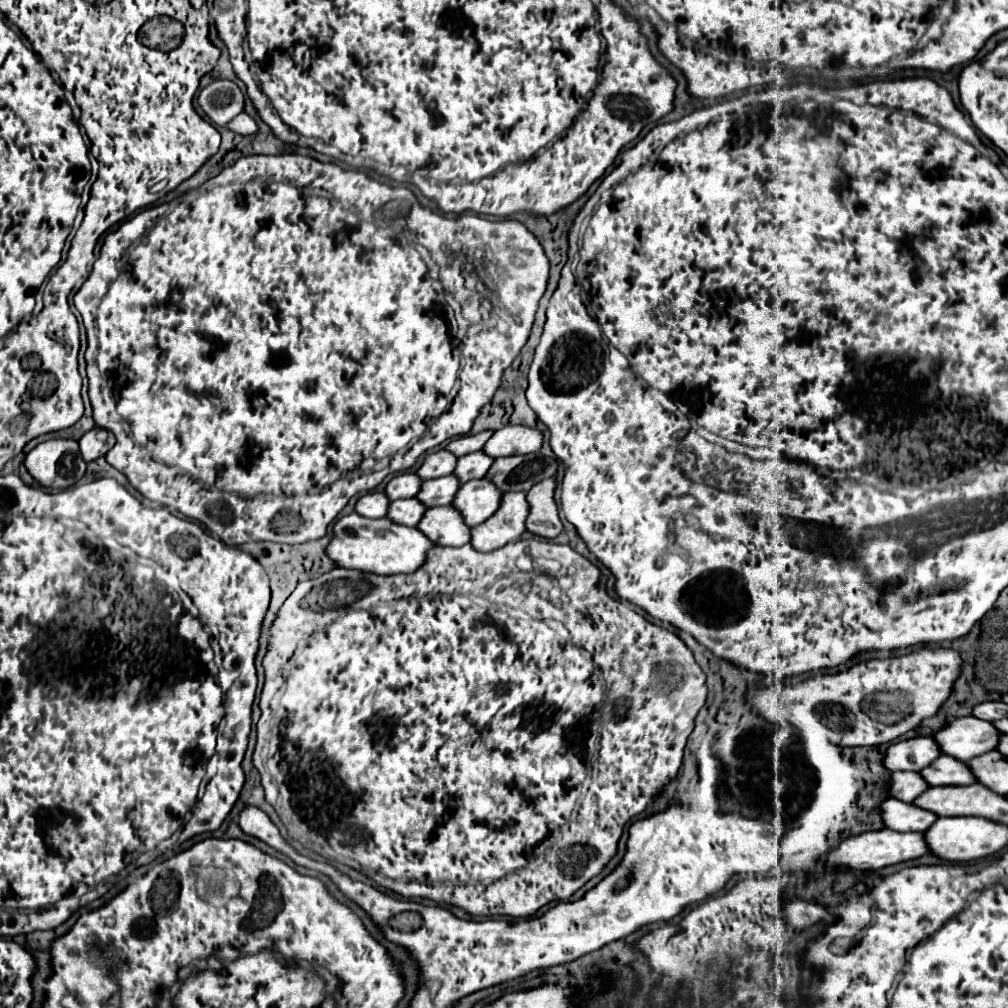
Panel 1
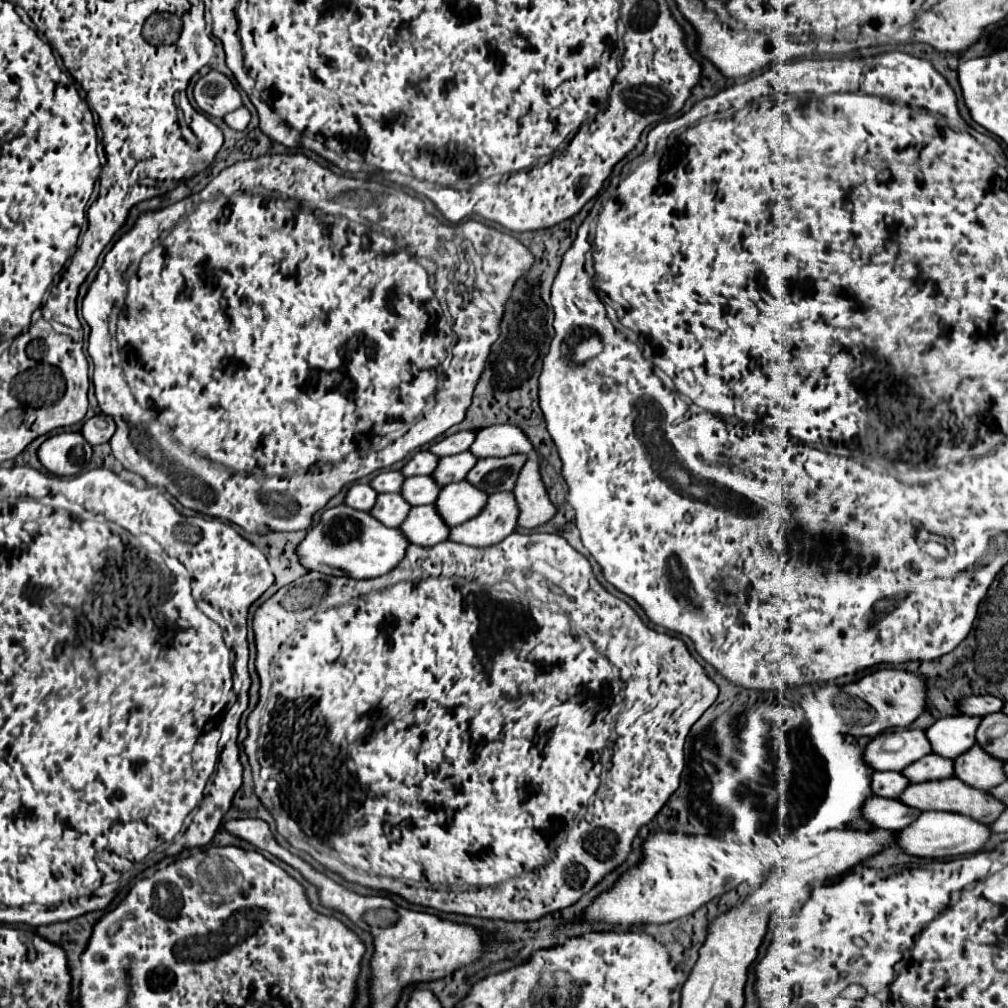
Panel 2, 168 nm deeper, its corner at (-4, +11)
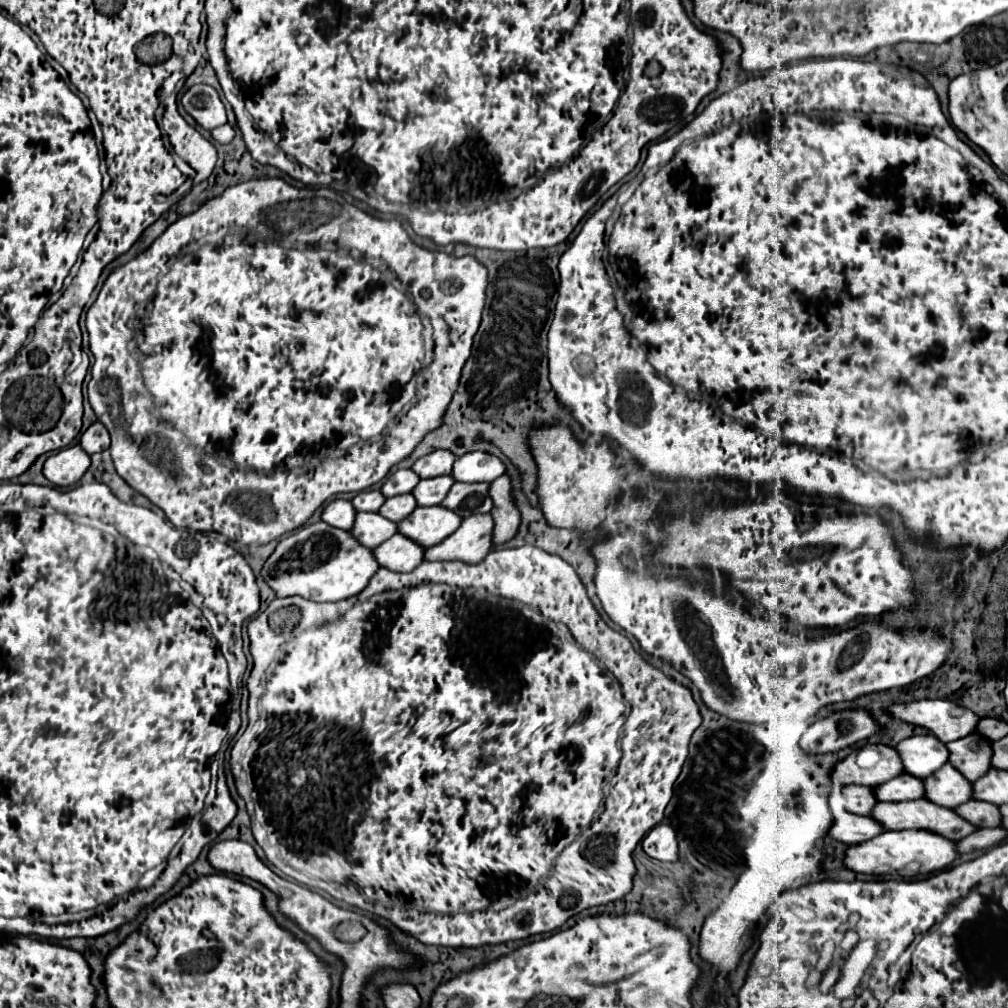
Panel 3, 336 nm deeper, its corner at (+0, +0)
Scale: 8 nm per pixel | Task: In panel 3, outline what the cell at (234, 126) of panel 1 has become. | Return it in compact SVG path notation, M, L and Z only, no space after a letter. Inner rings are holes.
M224 124L224 126L218 126L214 132L212 132L212 138L216 142L222 142L222 144L228 144L232 142L236 136L236 130L230 126L230 124Z

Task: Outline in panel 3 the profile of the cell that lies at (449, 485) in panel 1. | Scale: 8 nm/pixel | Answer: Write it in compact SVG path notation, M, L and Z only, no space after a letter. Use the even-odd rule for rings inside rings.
M400 494L400 496L388 498L378 512L384 514L384 518L388 518L392 522L402 522L404 518L408 518L414 512L416 506L418 504L412 494Z

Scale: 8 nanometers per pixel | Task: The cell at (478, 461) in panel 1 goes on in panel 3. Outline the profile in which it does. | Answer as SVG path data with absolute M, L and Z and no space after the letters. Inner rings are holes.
M450 474L436 476L436 478L426 478L426 480L418 482L418 486L412 494L416 496L418 506L436 506L446 498L452 484L454 484L454 478Z

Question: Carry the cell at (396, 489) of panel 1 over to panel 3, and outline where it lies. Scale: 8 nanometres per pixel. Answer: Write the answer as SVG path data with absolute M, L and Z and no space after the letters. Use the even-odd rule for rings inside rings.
M364 490L352 498L352 504L358 512L378 512L384 504L384 494L380 490Z

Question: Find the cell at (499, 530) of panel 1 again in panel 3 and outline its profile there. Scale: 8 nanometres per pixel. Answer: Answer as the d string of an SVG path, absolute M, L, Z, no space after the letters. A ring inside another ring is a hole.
M472 514L452 536L428 548L426 560L460 560L476 564L484 560L494 548L492 530L492 514Z

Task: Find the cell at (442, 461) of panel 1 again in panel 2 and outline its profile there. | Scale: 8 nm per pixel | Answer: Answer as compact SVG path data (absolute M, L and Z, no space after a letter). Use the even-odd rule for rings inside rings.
M418 451L404 467L402 467L402 475L404 477L414 477L414 475L430 475L438 465L438 457L430 451Z

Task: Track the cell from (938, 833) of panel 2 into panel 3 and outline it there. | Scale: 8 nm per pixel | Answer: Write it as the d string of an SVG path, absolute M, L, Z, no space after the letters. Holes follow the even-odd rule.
M888 830L868 842L850 846L846 852L846 866L854 872L864 874L890 874L910 878L910 874L932 874L944 870L956 858L958 844L946 836L930 830Z

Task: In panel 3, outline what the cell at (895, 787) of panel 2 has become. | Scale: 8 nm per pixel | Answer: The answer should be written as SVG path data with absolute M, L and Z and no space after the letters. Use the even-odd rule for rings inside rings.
M842 786L840 796L842 796L844 808L848 812L860 814L860 816L872 814L874 806L878 804L874 788L870 788L870 786Z

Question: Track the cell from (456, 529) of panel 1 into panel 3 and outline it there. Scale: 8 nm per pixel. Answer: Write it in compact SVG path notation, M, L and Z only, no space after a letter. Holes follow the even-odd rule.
M394 534L374 550L380 566L390 566L396 572L410 572L424 560L426 548L404 534Z

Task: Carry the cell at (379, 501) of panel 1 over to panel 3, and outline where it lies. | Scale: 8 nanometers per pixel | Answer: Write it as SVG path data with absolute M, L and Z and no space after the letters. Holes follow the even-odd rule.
M336 498L324 508L322 520L328 522L330 526L336 526L342 530L352 530L352 524L356 520L356 508L352 506L350 500Z

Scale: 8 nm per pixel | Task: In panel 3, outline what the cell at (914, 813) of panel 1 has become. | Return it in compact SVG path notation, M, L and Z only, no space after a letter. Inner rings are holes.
M844 814L834 820L830 828L830 836L844 842L844 844L862 844L866 840L876 838L878 834L886 832L886 828L876 822L872 816L858 816L858 814Z

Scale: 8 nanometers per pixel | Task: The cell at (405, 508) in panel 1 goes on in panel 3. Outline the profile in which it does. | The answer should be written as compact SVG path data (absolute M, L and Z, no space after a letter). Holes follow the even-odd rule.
M358 512L352 534L368 548L376 548L398 532L398 524L378 512Z

